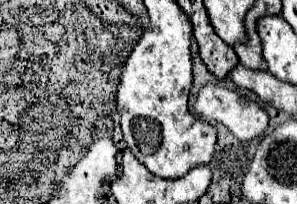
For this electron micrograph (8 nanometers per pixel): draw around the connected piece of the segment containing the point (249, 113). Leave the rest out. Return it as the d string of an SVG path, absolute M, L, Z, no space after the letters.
M204 84L198 92L194 112L206 122L224 124L240 140L260 136L268 126L268 114L244 96L222 84Z

